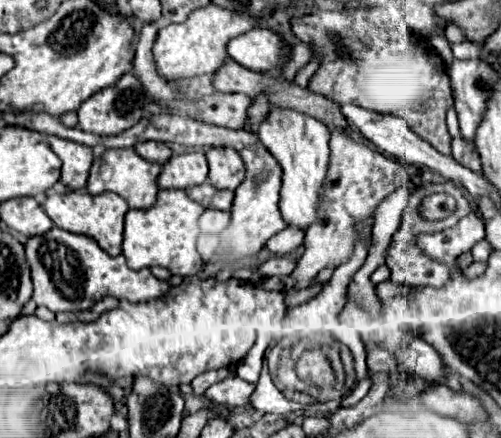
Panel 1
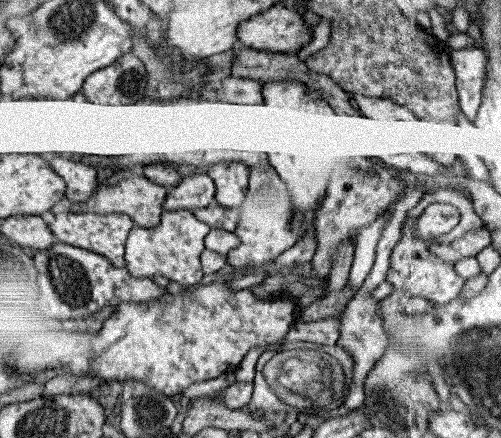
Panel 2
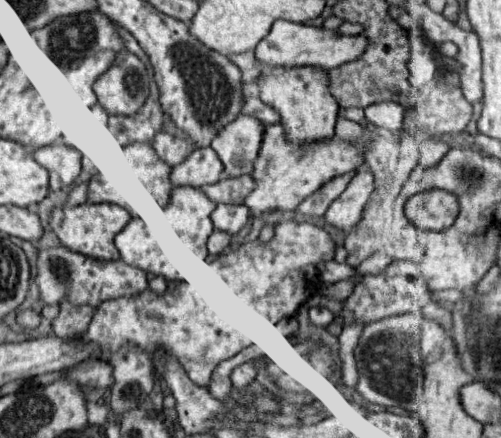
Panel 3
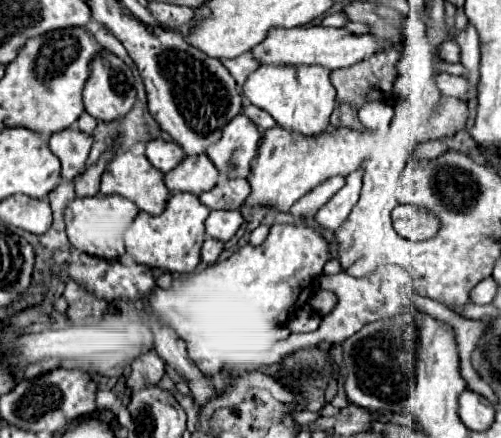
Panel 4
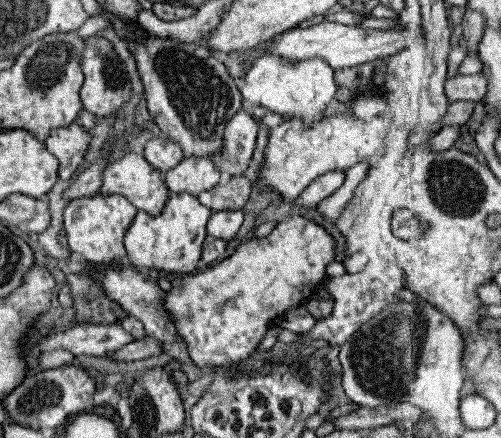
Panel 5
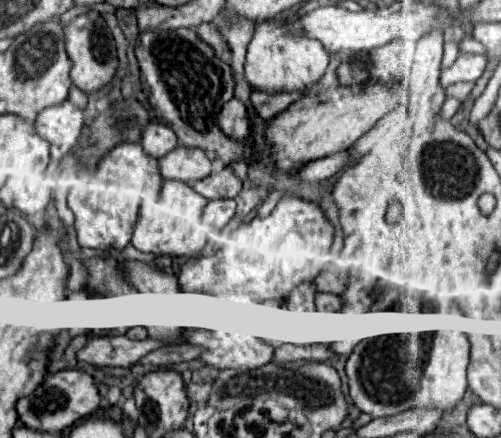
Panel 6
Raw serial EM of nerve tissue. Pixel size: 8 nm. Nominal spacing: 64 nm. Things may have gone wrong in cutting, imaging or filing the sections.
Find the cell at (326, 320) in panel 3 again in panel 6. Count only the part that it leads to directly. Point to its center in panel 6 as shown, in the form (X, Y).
(301, 304)

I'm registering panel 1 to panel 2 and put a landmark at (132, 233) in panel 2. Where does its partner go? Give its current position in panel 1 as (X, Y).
(127, 218)

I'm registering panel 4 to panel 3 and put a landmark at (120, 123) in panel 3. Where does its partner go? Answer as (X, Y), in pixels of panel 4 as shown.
(110, 132)

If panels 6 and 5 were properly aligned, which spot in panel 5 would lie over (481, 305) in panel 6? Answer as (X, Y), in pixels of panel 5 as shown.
(475, 312)

